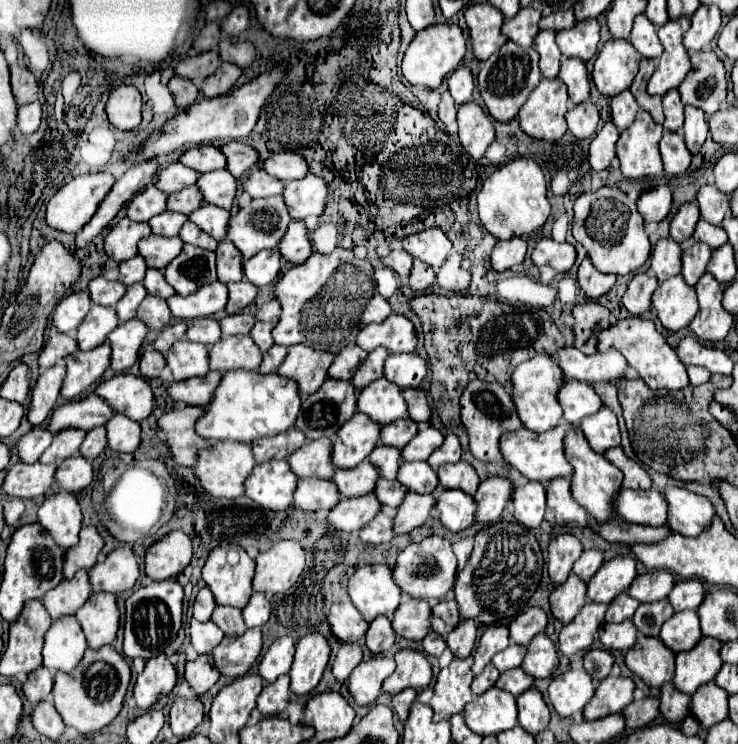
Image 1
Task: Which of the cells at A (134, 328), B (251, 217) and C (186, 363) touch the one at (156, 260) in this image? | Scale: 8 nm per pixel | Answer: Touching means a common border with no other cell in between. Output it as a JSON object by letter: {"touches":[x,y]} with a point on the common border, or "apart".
{"A":"apart","B":"apart","C":"apart"}

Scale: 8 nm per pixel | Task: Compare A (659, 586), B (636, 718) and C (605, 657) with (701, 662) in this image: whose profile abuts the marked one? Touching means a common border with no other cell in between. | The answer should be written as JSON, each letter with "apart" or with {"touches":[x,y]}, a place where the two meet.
{"A":"apart","B":"apart","C":"apart"}

